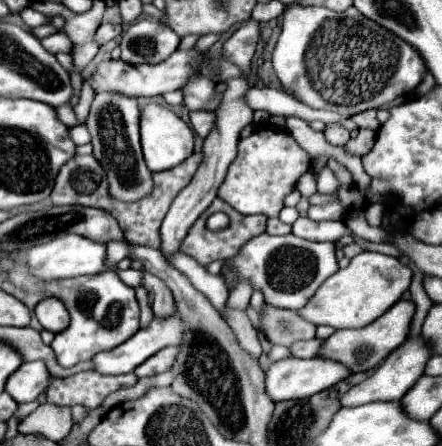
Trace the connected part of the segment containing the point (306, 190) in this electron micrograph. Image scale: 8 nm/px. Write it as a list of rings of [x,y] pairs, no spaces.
[[[308,170],[308,172],[302,176],[302,180],[298,182],[296,188],[298,188],[298,192],[300,192],[304,198],[316,194],[316,180],[312,180],[312,170]]]

